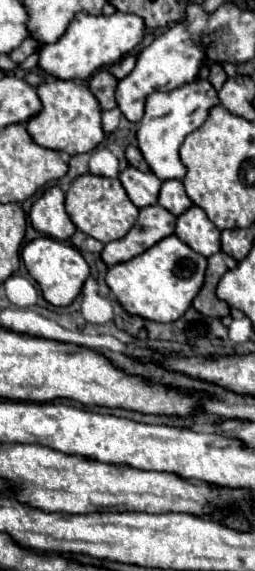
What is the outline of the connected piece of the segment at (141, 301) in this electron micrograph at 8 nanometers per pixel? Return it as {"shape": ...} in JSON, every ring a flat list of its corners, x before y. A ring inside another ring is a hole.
{"shape":[[173,234,163,238,143,254,131,258,129,262,111,266,105,282,129,314,153,322,175,322,189,310,193,298,199,294,205,270,207,258,197,254,195,250,189,250,189,246,185,246,185,242,181,242]]}

